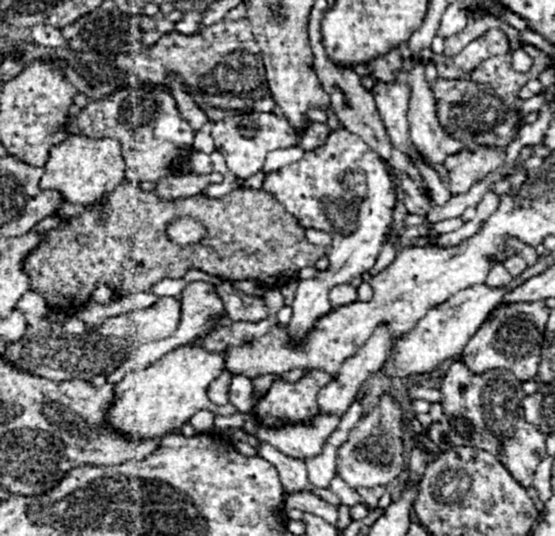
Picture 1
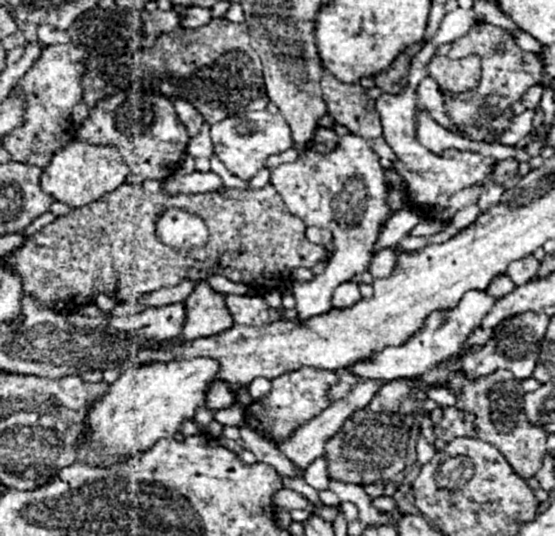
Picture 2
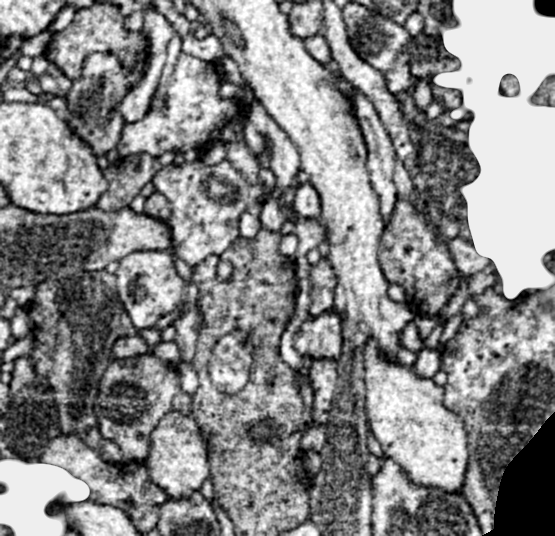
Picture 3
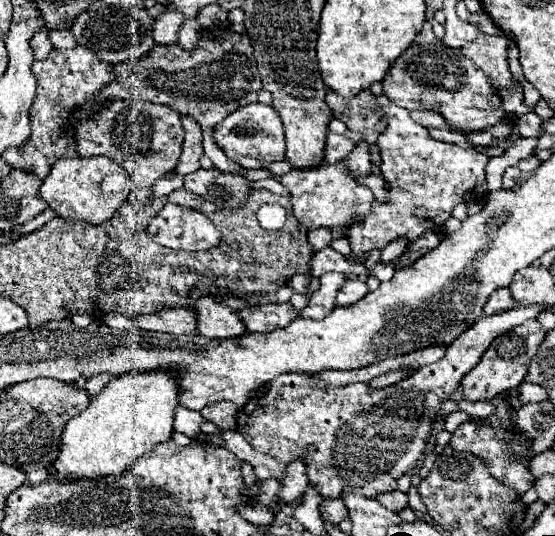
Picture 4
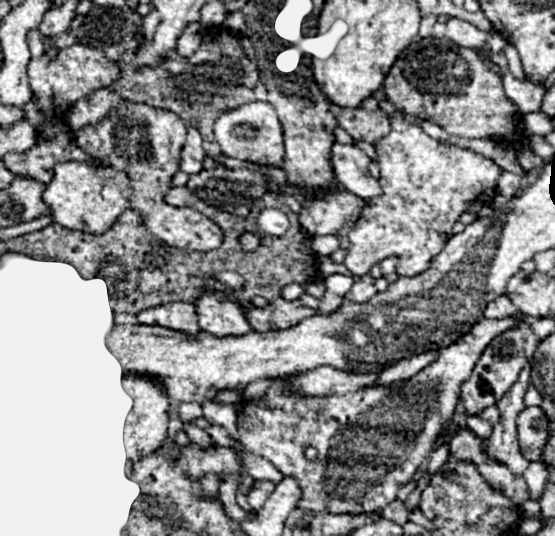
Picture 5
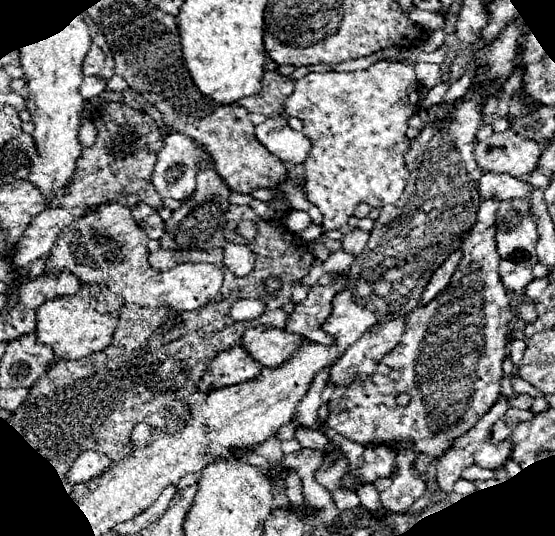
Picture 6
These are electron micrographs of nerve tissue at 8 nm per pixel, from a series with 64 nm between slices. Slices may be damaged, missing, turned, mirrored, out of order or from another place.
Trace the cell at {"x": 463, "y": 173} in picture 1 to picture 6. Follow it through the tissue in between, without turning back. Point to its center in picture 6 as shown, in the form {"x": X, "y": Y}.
{"x": 356, "y": 122}

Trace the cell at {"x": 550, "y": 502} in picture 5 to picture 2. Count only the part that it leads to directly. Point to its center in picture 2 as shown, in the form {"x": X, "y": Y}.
{"x": 546, "y": 476}

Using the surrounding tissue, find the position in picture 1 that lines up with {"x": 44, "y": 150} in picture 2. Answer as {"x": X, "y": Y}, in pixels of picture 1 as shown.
{"x": 42, "y": 151}

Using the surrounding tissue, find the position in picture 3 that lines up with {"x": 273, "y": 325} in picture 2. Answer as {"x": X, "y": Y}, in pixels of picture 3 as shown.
{"x": 334, "y": 276}

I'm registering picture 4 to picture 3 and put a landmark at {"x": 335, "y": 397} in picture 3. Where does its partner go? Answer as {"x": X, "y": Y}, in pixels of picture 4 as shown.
{"x": 153, "y": 334}

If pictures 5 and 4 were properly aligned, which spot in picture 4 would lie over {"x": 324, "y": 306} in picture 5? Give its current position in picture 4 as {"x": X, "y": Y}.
{"x": 318, "y": 307}

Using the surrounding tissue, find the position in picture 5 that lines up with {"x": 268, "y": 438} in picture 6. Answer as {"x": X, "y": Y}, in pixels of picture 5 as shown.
{"x": 175, "y": 399}

